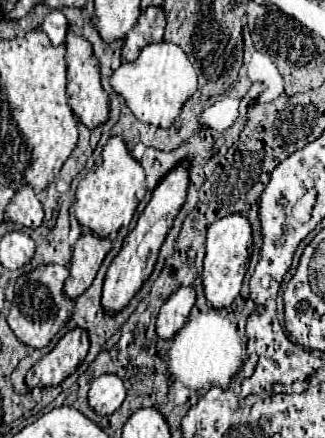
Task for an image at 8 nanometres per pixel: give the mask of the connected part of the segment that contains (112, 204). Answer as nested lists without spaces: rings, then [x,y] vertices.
[[[110,136],[102,148],[102,154],[96,158],[94,168],[80,180],[76,188],[74,214],[82,228],[102,238],[114,238],[122,226],[130,224],[138,208],[138,202],[144,198],[144,194],[146,182],[140,162],[134,160],[122,136]]]

